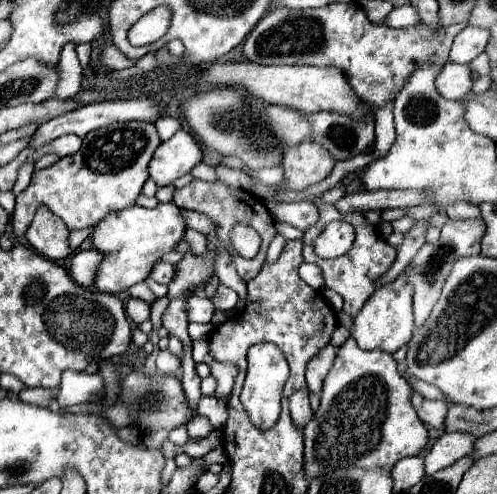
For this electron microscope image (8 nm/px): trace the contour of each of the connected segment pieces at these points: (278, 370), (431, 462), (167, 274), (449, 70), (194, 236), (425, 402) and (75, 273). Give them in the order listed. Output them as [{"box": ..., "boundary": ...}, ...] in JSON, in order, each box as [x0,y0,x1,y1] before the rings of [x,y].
[{"box":[240,343,288,431],"boundary":[[[258,343],[248,349],[248,373],[246,373],[240,401],[256,429],[268,431],[278,421],[282,387],[284,387],[286,379],[288,379],[288,363],[282,357],[282,351],[278,347],[274,347],[272,343]]]},{"box":[424,433,474,475],"boundary":[[[444,433],[424,457],[426,475],[434,475],[436,471],[450,467],[462,457],[472,453],[474,437],[468,433]]]},{"box":[150,261,174,285],"boundary":[[[162,261],[156,263],[156,267],[152,269],[150,277],[152,277],[154,281],[162,283],[162,285],[168,285],[168,283],[172,281],[172,277],[174,277],[174,265],[170,265],[170,263],[162,263]]]},{"box":[436,61,472,99],"boundary":[[[448,61],[436,77],[436,87],[446,99],[462,99],[472,89],[470,67]]]},{"box":[184,227,206,255],"boundary":[[[190,227],[184,231],[184,241],[188,241],[188,243],[190,243],[190,249],[192,249],[196,255],[206,251],[206,237],[204,237],[202,233],[198,233],[198,231],[194,231],[194,229],[190,229]]]},{"box":[412,393,448,429],"boundary":[[[412,393],[412,407],[416,409],[418,417],[426,423],[432,425],[436,429],[440,429],[444,425],[444,417],[446,417],[446,409],[448,403],[446,401],[430,401],[430,399],[418,399],[418,393]]]},{"box":[70,249,102,287],"boundary":[[[84,249],[78,251],[72,257],[72,265],[70,265],[70,277],[82,285],[82,287],[90,287],[94,281],[94,273],[98,271],[98,265],[102,261],[102,253],[98,253],[96,249]]]}]

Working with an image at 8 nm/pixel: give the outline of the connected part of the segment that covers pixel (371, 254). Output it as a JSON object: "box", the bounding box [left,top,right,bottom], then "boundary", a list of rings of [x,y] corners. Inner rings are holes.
{"box":[302,205,396,317],"boundary":[[[320,205],[318,211],[320,211],[318,223],[312,229],[308,229],[304,233],[304,239],[302,239],[304,241],[304,261],[306,263],[314,263],[314,265],[318,265],[322,269],[326,287],[334,289],[336,293],[342,295],[342,299],[344,299],[344,309],[342,311],[346,311],[348,315],[354,317],[362,309],[362,305],[366,303],[366,299],[376,291],[376,283],[374,281],[380,279],[390,269],[390,265],[394,263],[394,259],[396,259],[396,247],[392,247],[388,241],[384,241],[376,233],[376,227],[372,227],[372,225],[366,223],[366,219],[364,219],[362,213],[346,213],[346,215],[342,215],[342,213],[338,213],[334,209],[334,205]],[[332,221],[348,221],[348,223],[352,223],[356,239],[354,239],[354,245],[352,245],[352,249],[348,253],[344,253],[342,257],[330,261],[330,259],[320,259],[314,253],[314,245],[312,243],[318,237],[318,229],[324,229]]]}

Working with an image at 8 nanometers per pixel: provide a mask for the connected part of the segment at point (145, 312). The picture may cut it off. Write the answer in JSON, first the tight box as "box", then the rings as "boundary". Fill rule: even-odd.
{"box":[126,299,150,325],"boundary":[[[128,299],[126,303],[126,315],[136,323],[140,325],[144,319],[150,317],[150,305],[142,299]]]}

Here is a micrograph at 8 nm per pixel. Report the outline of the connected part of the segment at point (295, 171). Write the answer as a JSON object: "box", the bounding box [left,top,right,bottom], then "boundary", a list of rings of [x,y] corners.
{"box":[278,141,334,191],"boundary":[[[304,141],[302,145],[294,145],[284,153],[282,167],[286,171],[286,181],[278,189],[302,191],[326,179],[334,163],[334,157],[318,143]]]}

